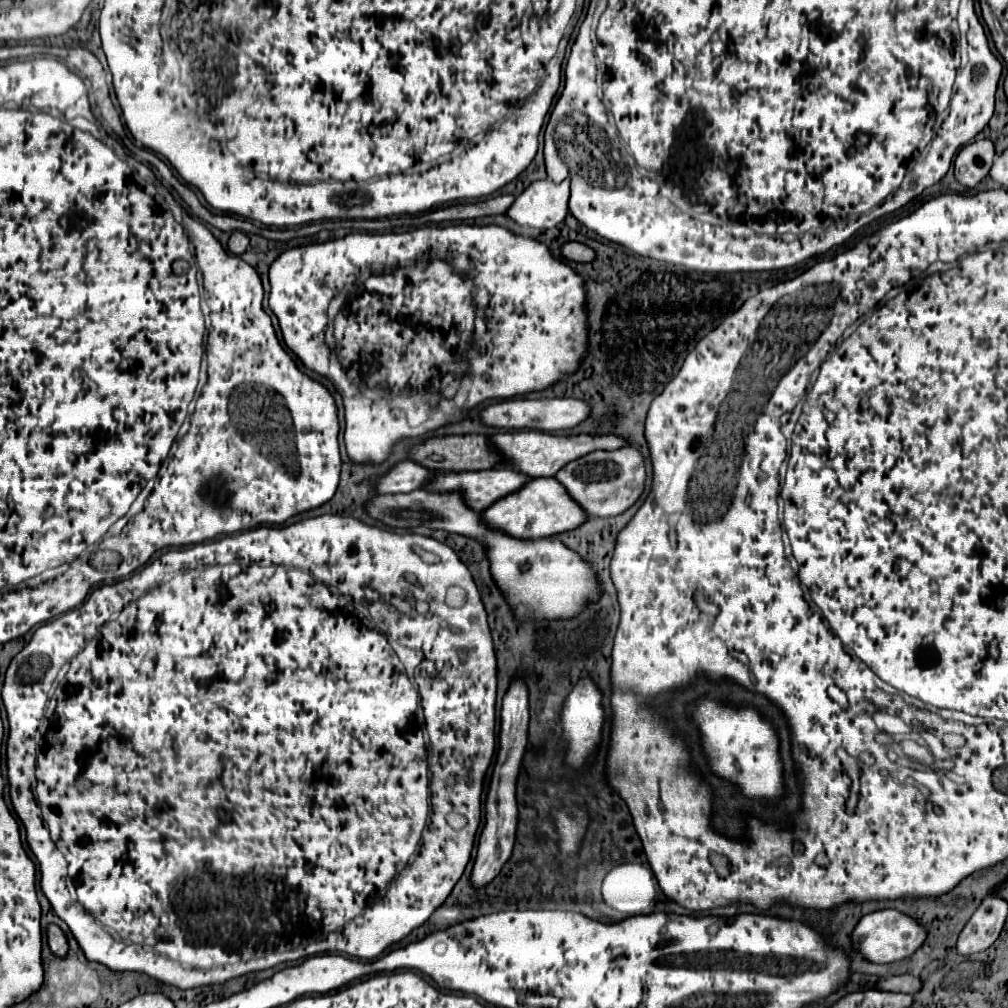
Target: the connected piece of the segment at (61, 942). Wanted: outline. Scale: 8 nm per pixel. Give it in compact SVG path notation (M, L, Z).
M48 925L48 927L46 927L46 939L48 939L48 947L50 947L50 951L52 951L54 955L60 955L60 957L66 955L68 943L66 943L66 937L64 937L64 933L62 933L60 927Z

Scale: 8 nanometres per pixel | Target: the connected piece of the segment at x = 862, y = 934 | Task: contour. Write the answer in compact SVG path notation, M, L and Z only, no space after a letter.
M882 909L874 911L860 919L860 923L852 931L852 947L870 963L892 963L900 961L904 957L910 957L926 939L924 927L920 927L914 919L908 915L896 911L896 909Z

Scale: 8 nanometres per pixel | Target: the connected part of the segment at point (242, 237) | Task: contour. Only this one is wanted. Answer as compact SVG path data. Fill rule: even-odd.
M236 231L236 233L230 235L230 239L228 239L228 251L230 251L230 253L242 255L242 253L246 251L246 247L248 247L248 237L246 237L246 233Z

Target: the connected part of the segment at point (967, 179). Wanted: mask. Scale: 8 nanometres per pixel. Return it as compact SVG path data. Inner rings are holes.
M990 139L968 143L956 157L954 175L960 185L972 189L988 175L992 161L994 161L994 145Z

